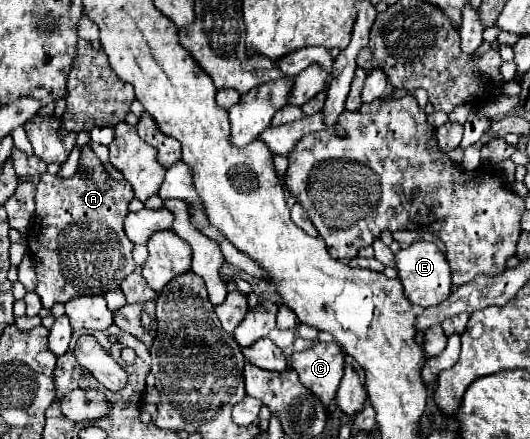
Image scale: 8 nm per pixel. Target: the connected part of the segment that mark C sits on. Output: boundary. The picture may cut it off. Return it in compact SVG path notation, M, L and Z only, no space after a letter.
M319 342L305 352L293 352L289 360L301 384L319 396L321 404L327 408L335 400L345 368L341 348L335 342Z

